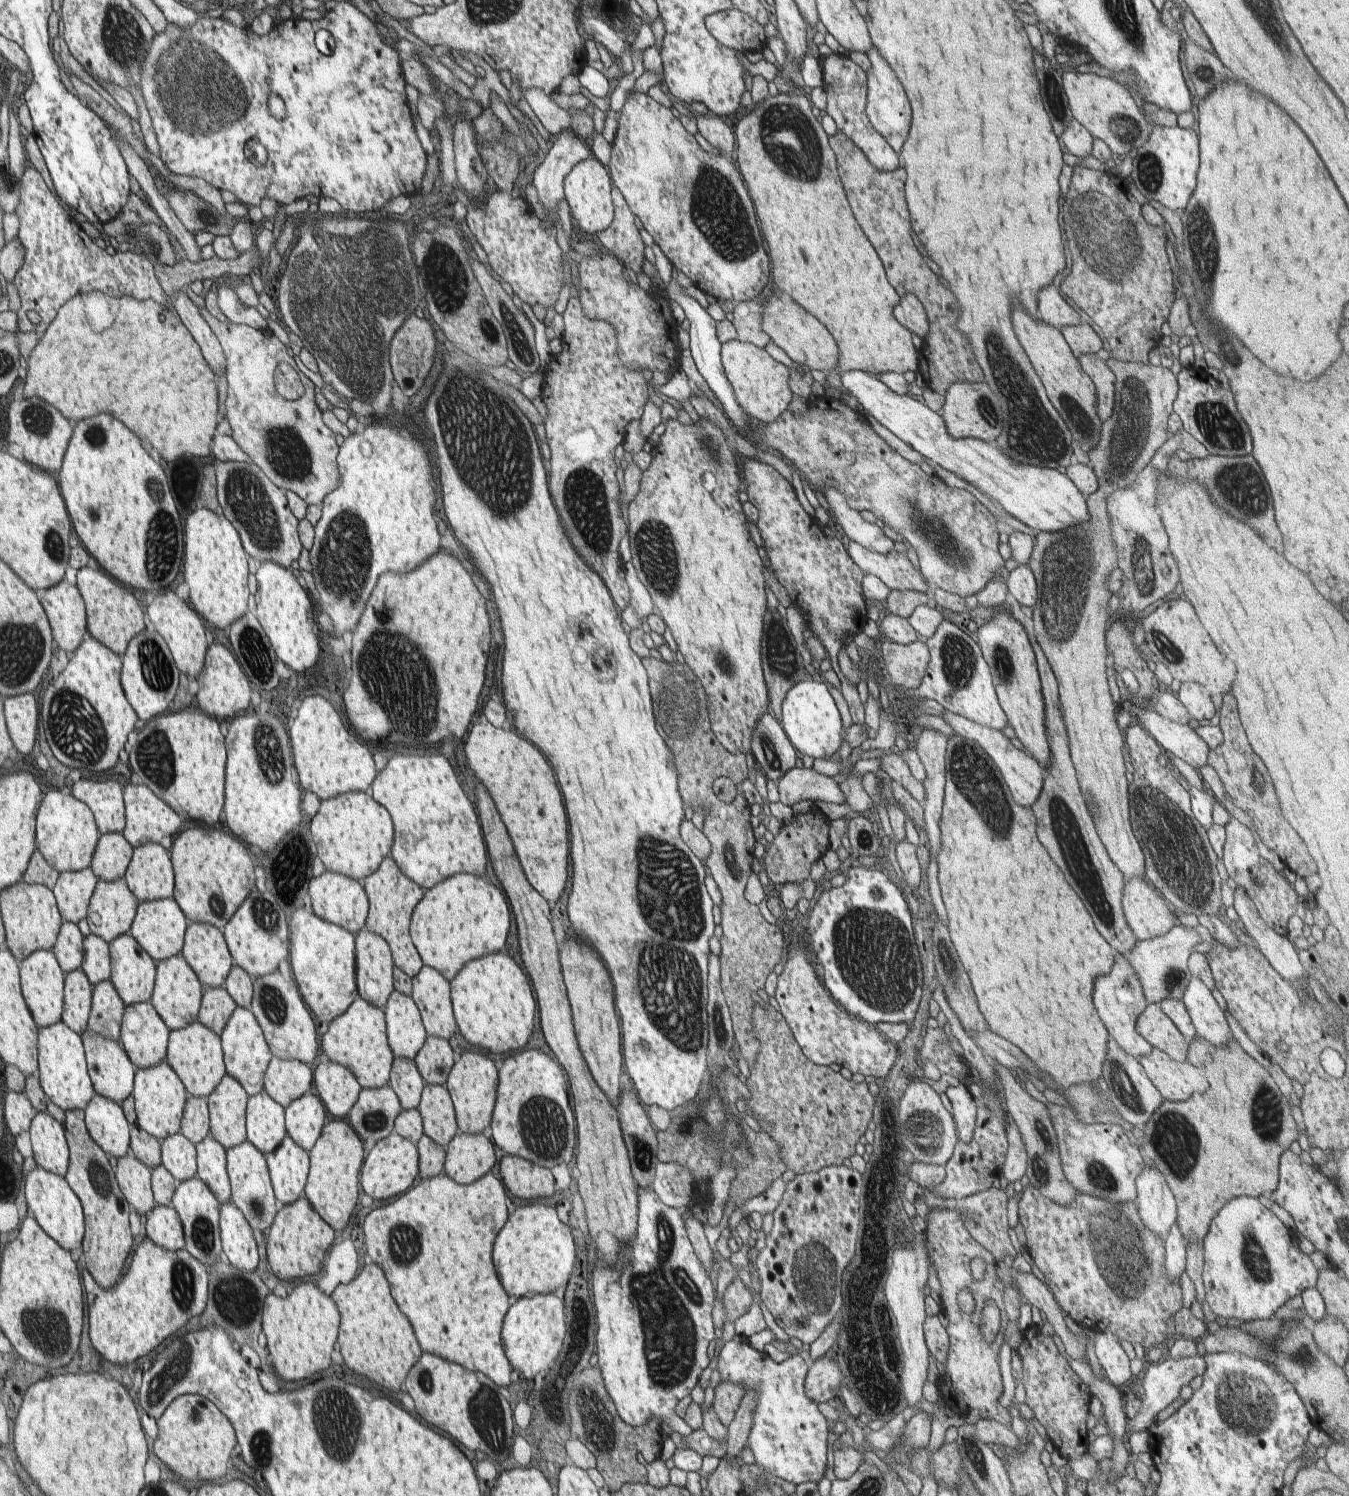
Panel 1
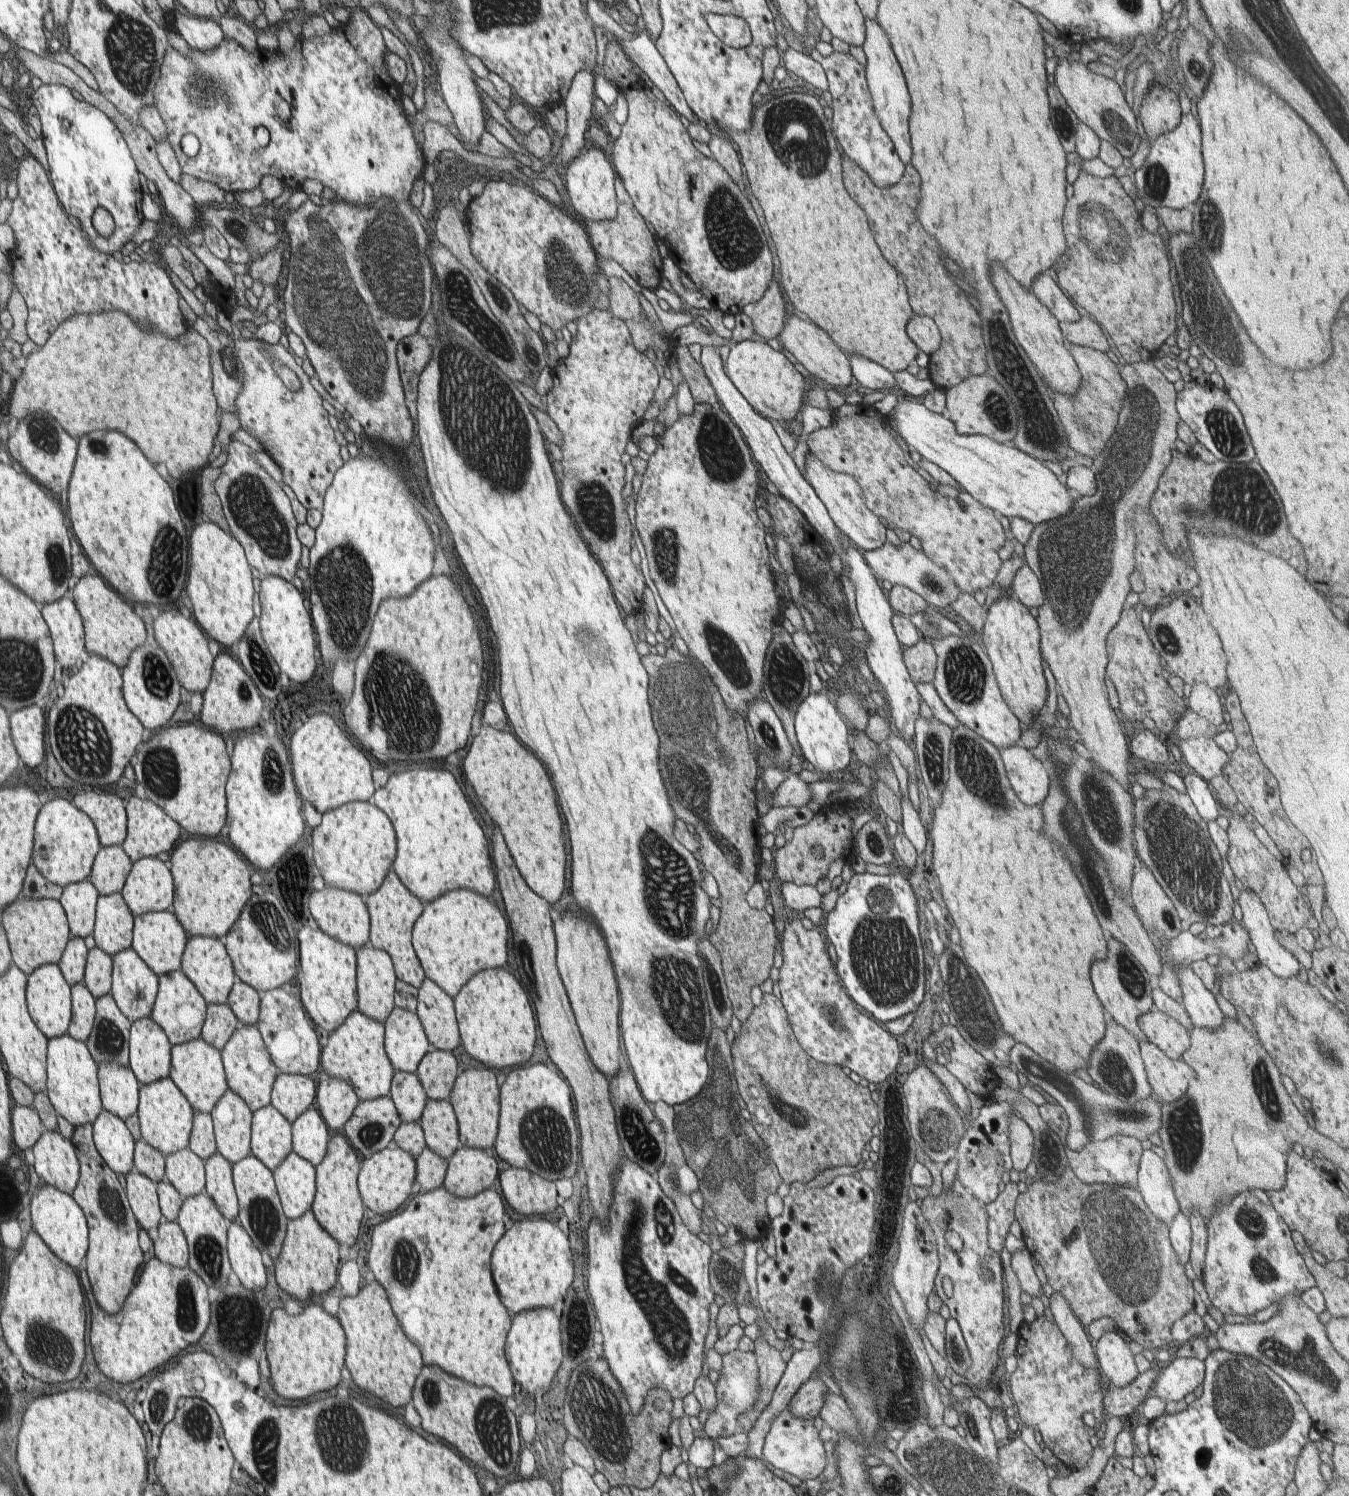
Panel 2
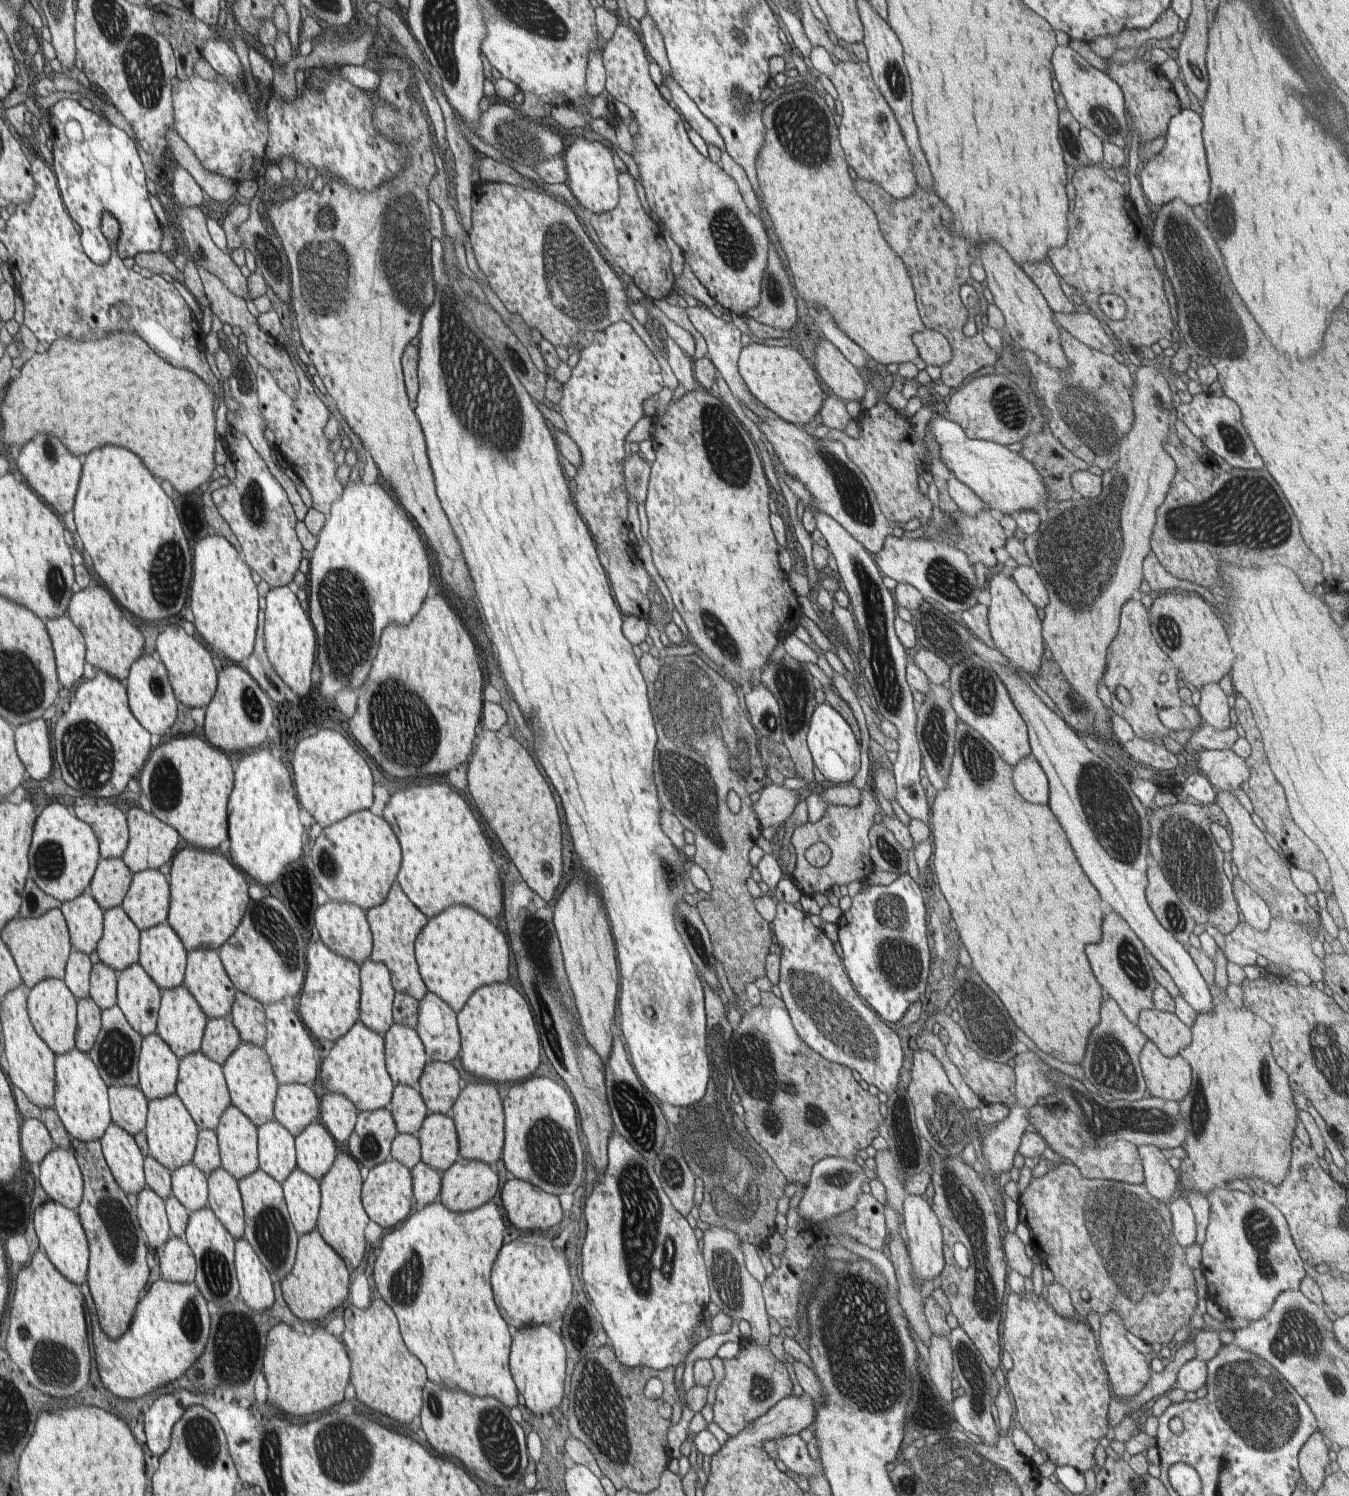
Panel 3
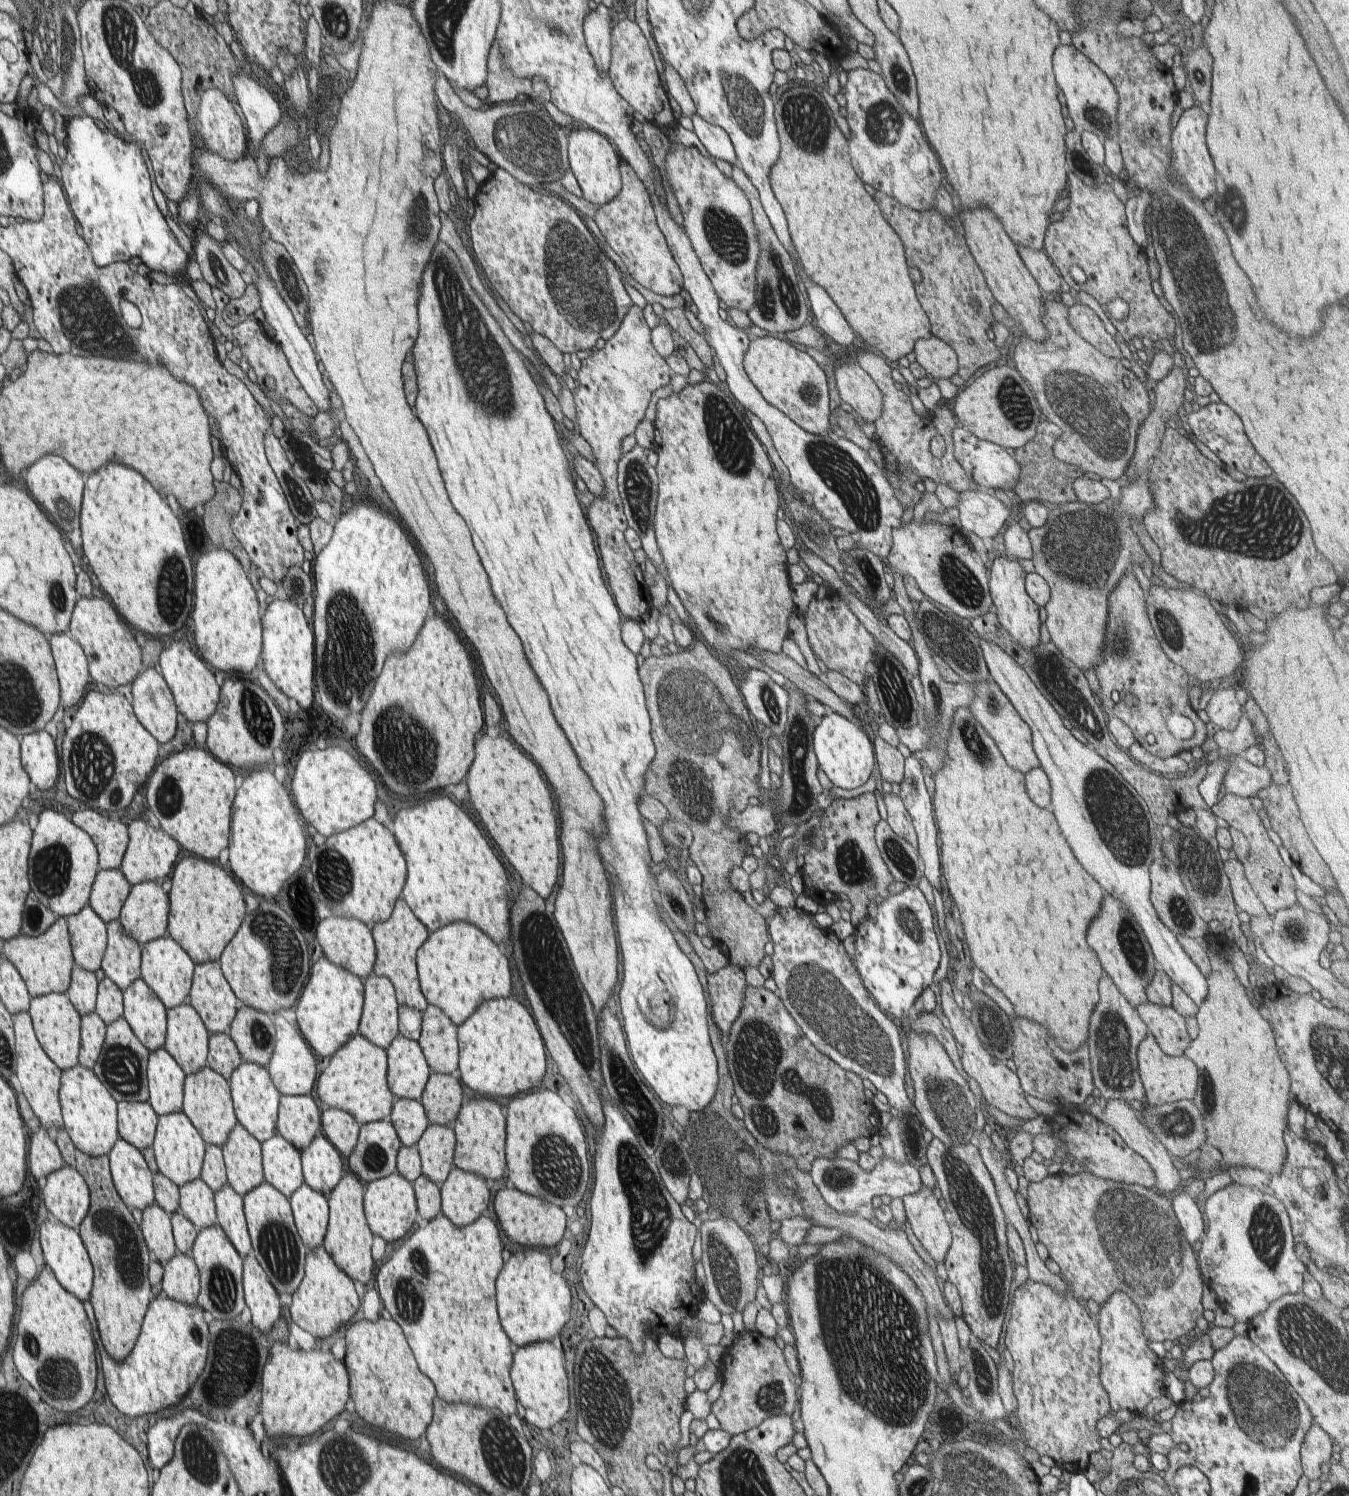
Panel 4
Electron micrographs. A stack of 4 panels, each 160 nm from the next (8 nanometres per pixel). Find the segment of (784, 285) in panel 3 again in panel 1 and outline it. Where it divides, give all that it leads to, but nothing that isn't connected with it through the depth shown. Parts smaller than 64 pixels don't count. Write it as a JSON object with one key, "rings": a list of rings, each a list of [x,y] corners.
{"rings":[[[742,301],[735,304],[729,315],[737,330],[740,341],[748,341],[756,346],[765,347],[772,342],[770,335],[762,328],[764,302]]]}

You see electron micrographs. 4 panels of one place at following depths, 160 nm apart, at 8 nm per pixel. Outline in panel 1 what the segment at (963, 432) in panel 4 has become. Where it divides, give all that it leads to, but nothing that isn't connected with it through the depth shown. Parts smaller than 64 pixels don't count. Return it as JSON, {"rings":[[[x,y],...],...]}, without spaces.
{"rings":[[[851,370],[846,371],[841,376],[841,387],[843,391],[854,395],[860,404],[863,405],[864,414],[874,417],[880,424],[883,424],[892,434],[895,434],[900,440],[903,440],[908,446],[911,446],[916,452],[944,470],[950,470],[952,474],[970,482],[976,486],[983,494],[988,496],[997,506],[1000,506],[1014,518],[1020,520],[1033,528],[1034,532],[1046,531],[1055,533],[1064,530],[1066,527],[1077,525],[1084,522],[1089,517],[1089,508],[1086,497],[1076,488],[1076,485],[1068,478],[1068,475],[1062,474],[1058,470],[1052,470],[1048,467],[1042,467],[1024,464],[1011,459],[1008,453],[1005,453],[998,445],[986,442],[979,438],[955,439],[948,433],[945,420],[941,414],[934,412],[925,403],[914,400],[908,395],[896,394],[890,390],[878,377],[866,371]]]}

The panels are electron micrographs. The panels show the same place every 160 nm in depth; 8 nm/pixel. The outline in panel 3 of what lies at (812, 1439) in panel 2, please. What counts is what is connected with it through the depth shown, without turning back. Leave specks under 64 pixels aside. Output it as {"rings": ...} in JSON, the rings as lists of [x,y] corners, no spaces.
{"rings":[[[799,1434],[780,1437],[774,1442],[777,1444],[779,1459],[786,1464],[788,1470],[804,1475],[808,1480],[812,1475],[823,1473],[820,1462],[812,1460],[808,1455],[807,1444]]]}

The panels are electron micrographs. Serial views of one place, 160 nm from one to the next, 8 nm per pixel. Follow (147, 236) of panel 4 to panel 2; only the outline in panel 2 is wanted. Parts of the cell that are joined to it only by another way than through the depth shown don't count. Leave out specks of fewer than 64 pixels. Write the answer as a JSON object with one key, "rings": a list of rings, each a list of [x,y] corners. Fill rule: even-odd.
{"rings":[[[42,85],[38,90],[29,92],[33,105],[38,109],[43,128],[43,142],[45,144],[48,166],[52,181],[58,193],[61,205],[82,223],[85,236],[90,239],[90,246],[105,255],[113,255],[124,244],[132,241],[136,232],[142,226],[142,186],[140,176],[134,164],[134,156],[121,130],[109,115],[104,114],[89,102],[76,100],[69,88],[62,85]],[[96,208],[106,208],[115,220],[115,231],[108,237],[100,236],[92,224],[92,215]]]}

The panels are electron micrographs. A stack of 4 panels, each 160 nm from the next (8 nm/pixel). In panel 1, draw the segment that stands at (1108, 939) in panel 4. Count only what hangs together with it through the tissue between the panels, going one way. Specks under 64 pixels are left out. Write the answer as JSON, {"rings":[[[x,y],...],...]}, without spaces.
{"rings":[[[1115,952],[1112,970],[1104,976],[1098,976],[1094,982],[1094,1004],[1102,1022],[1108,1029],[1109,1036],[1129,1054],[1139,1058],[1150,1054],[1153,1046],[1136,1030],[1137,1018],[1148,1006],[1147,998],[1137,970],[1122,953]]]}

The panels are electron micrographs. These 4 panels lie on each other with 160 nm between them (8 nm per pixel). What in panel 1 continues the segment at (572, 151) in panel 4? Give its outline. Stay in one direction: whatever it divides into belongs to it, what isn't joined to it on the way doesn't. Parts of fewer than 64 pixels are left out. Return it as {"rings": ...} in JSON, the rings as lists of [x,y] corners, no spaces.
{"rings":[[[590,155],[582,162],[574,166],[564,179],[565,198],[564,203],[569,206],[571,216],[578,222],[578,226],[596,235],[600,231],[606,230],[612,224],[615,217],[615,206],[613,205],[612,189],[613,185],[605,167],[594,155]]]}

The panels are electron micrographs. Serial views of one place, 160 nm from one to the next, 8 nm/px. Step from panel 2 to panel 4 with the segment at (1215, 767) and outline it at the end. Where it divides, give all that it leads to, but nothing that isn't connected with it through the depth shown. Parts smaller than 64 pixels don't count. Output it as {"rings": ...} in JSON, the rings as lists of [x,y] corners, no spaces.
{"rings":[[[1228,756],[1227,773],[1223,778],[1222,791],[1244,798],[1258,796],[1262,788],[1270,786],[1272,773],[1264,766],[1254,766],[1244,756]]]}

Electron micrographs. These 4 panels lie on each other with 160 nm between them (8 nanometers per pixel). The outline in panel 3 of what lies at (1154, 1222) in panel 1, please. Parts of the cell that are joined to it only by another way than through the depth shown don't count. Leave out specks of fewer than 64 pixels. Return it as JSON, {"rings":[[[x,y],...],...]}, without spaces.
{"rings":[[[1138,1145],[1137,1147],[1143,1164],[1145,1187],[1155,1199],[1168,1203],[1172,1194],[1176,1192],[1179,1174],[1157,1146]]]}

